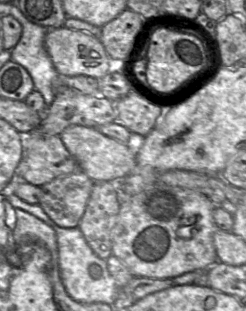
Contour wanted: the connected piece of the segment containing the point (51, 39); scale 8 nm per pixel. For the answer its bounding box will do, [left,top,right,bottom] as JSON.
[44,26,115,79]

